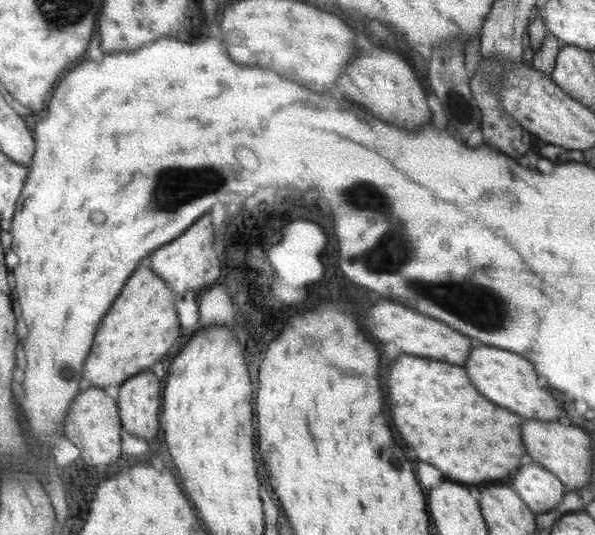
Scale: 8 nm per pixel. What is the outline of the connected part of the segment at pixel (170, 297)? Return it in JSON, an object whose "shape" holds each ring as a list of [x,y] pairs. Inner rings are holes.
{"shape":[[[139,266],[97,332],[93,352],[85,366],[85,380],[99,388],[121,388],[125,382],[129,382],[129,378],[149,372],[153,364],[171,350],[181,334],[177,300],[177,292],[165,278],[161,278],[161,274],[157,274],[153,268]]]}

